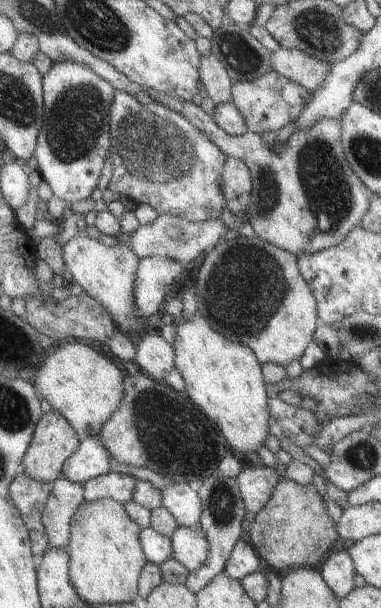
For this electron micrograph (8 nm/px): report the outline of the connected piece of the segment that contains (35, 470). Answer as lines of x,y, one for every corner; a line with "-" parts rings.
56,411
44,413
38,419
30,443
28,443
28,449
24,451
24,455
20,459
22,473
26,477
30,477
32,481
53,482
59,478
62,463
76,450
79,441
76,433
72,431
72,427
68,425
68,421
60,413
56,413

